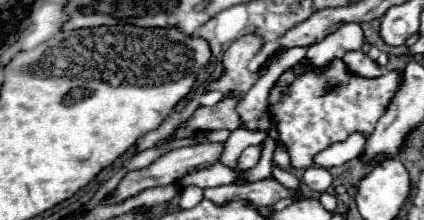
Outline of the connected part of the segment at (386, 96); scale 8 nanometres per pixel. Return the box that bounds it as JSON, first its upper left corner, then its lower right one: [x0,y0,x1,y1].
[269,59,401,169]

